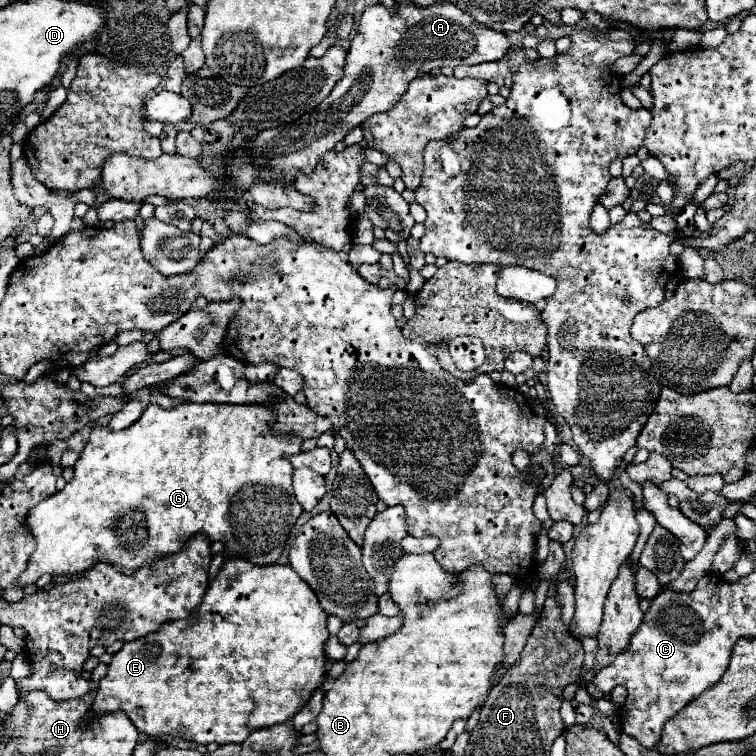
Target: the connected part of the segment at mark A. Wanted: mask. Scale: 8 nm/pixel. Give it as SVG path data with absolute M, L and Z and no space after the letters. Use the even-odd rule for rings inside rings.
M397 2L395 12L389 12L383 4L371 4L363 10L359 30L351 42L345 76L333 88L329 98L297 122L263 130L247 142L245 148L235 148L233 154L221 160L221 164L227 164L231 174L235 174L235 178L227 182L231 182L235 190L245 192L259 170L275 182L281 178L291 182L299 170L303 174L311 174L319 158L333 150L347 132L361 126L369 116L393 108L407 92L413 78L441 66L455 68L459 64L471 66L479 62L497 62L507 54L509 46L511 42L503 32L477 24L467 12L449 2L425 8L409 2Z

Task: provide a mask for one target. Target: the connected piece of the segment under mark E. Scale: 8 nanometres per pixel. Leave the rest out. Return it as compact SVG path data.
M229 558L221 566L219 574L209 582L209 588L207 588L201 604L197 606L195 622L191 622L183 630L183 620L171 620L171 622L163 624L163 628L159 628L157 632L151 632L145 638L139 638L135 642L125 642L123 648L117 654L113 654L109 672L99 682L97 698L93 702L93 714L107 714L107 712L123 710L129 716L129 720L133 722L133 726L141 734L147 734L147 736L167 736L171 732L177 732L185 740L193 740L197 744L211 744L211 742L217 742L221 746L223 744L241 744L253 730L267 728L267 726L273 726L277 722L283 722L283 720L289 720L291 716L295 716L297 710L301 710L307 704L307 700L311 698L315 688L319 688L323 684L325 672L327 672L325 670L327 658L323 652L323 642L327 640L327 636L329 636L327 614L319 606L317 596L311 592L311 588L307 588L307 584L299 578L299 574L295 574L295 570L291 566L279 566L279 564L257 566L243 558Z

